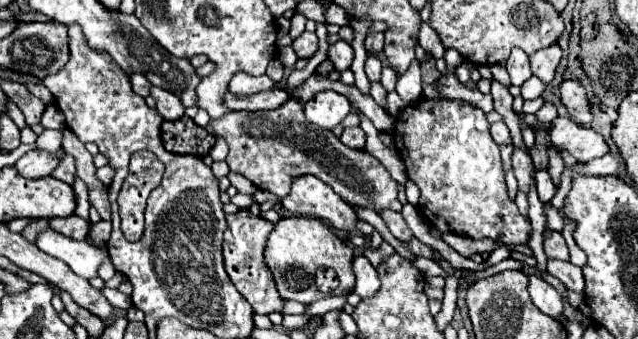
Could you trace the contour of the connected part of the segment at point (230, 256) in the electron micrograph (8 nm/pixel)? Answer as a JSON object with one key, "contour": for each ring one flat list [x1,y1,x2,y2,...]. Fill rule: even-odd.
{"contour":[[237,211,235,215,227,215,227,231,225,231,225,243,223,243,223,259,225,259,225,269,237,287,237,291,251,303,253,311,259,315,269,315,273,311,283,311,283,305,287,303,273,281,271,269,265,265,265,243,269,233,273,231,273,223,267,219,255,217,249,211]]}

